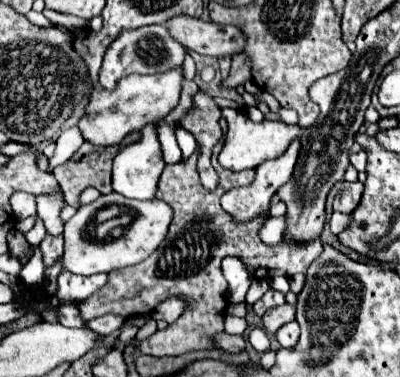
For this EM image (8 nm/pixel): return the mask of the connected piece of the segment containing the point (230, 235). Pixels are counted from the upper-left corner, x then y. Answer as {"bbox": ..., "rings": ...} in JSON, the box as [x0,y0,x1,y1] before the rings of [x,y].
{"bbox":[77,148,323,356],"rings":[[[199,148],[189,160],[171,164],[161,174],[157,198],[169,202],[175,212],[167,238],[147,260],[109,272],[107,284],[93,296],[89,296],[89,300],[77,304],[85,320],[109,312],[129,318],[151,314],[155,306],[169,296],[187,298],[191,302],[187,314],[181,314],[177,322],[169,324],[165,330],[157,330],[151,338],[139,344],[139,350],[149,356],[179,356],[189,350],[213,348],[211,336],[223,330],[223,316],[227,308],[227,280],[221,276],[221,260],[225,256],[239,256],[255,278],[269,278],[273,270],[279,270],[279,276],[289,278],[293,274],[305,274],[311,262],[323,252],[323,244],[319,238],[313,238],[309,242],[293,242],[283,236],[277,246],[267,246],[259,238],[261,226],[239,226],[237,220],[221,208],[219,198],[231,188],[249,186],[255,180],[255,170],[223,170],[223,190],[205,192],[197,174],[197,156]]]}

